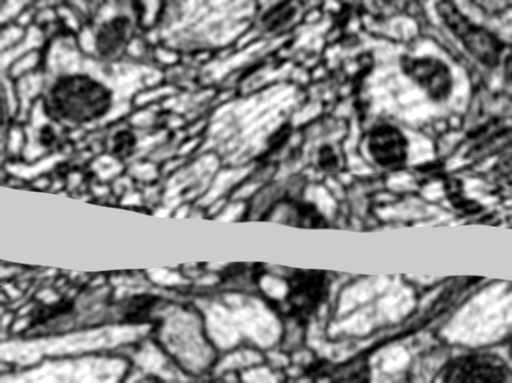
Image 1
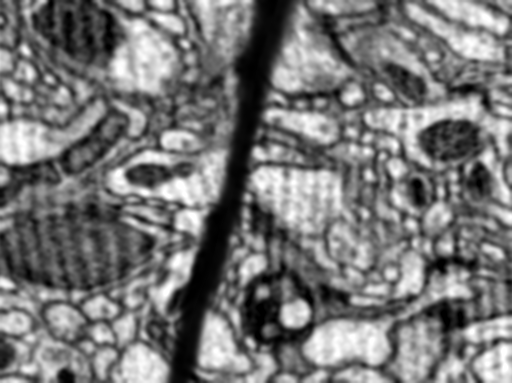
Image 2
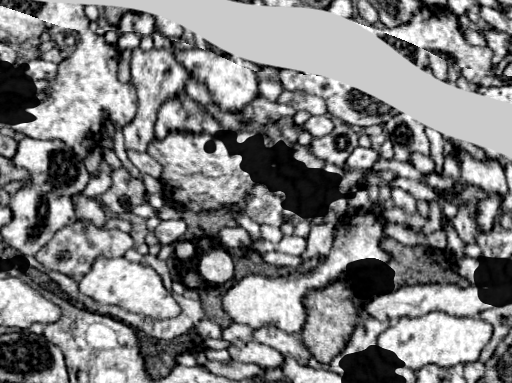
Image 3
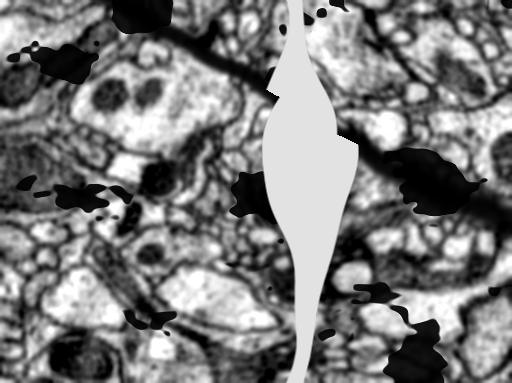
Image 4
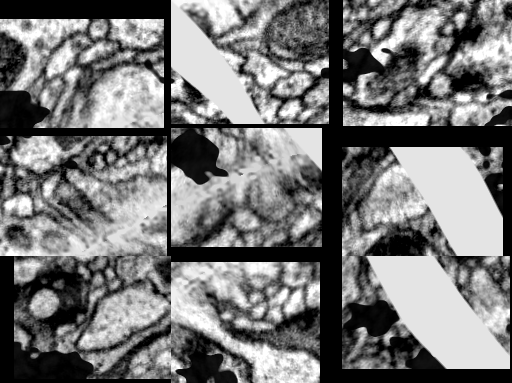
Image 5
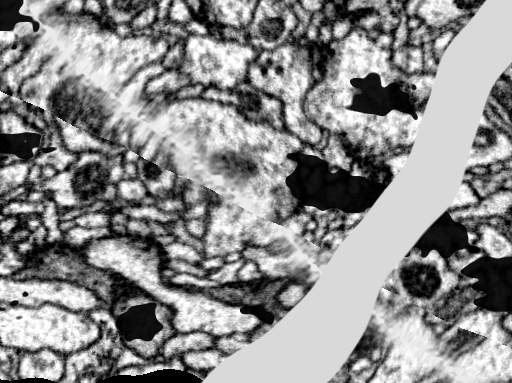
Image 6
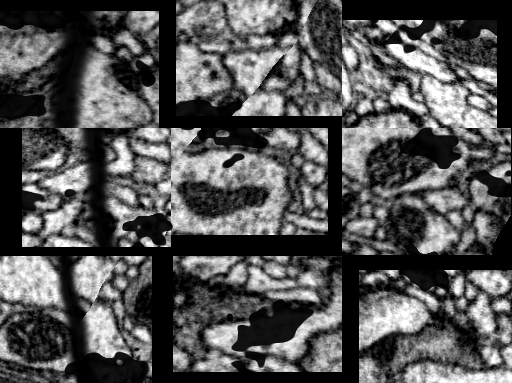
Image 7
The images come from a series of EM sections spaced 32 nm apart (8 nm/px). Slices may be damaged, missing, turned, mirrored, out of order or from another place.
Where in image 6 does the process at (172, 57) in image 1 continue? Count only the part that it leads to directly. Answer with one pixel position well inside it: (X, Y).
(180, 12)

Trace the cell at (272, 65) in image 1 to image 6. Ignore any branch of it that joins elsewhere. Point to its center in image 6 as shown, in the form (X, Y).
(248, 100)

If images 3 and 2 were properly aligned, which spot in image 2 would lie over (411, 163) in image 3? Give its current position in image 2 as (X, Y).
(496, 218)

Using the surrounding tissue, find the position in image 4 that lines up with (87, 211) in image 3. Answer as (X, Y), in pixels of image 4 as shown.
(179, 216)

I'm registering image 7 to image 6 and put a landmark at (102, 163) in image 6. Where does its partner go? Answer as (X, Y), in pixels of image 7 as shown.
(396, 203)

